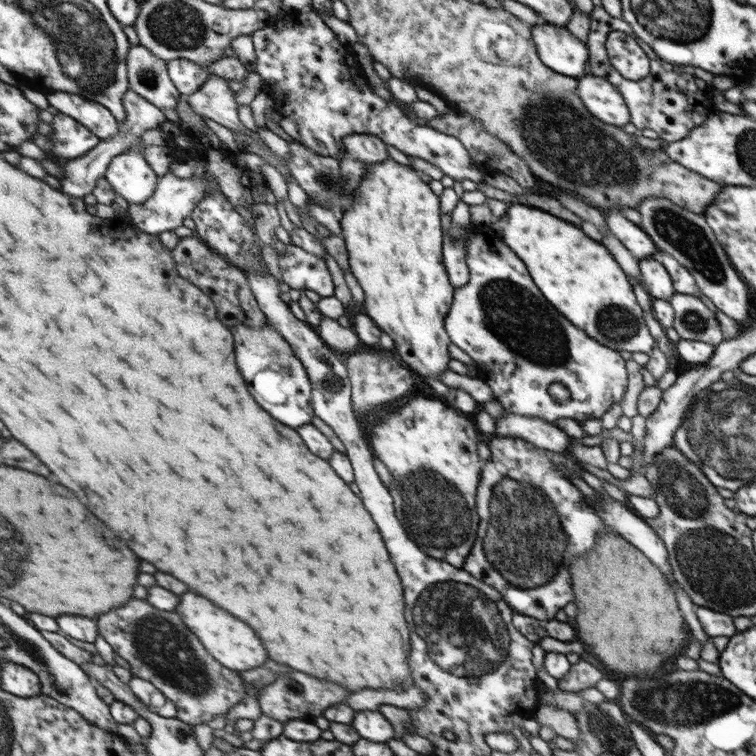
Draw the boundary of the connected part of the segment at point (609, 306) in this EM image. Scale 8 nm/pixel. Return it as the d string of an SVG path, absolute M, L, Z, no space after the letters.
M514 203L508 205L506 213L502 215L492 226L496 235L505 241L510 250L518 250L522 258L526 258L526 266L530 266L530 274L534 274L534 284L540 288L540 292L574 322L574 326L582 326L586 334L597 339L599 343L612 347L614 350L626 350L626 352L652 353L654 349L654 338L650 336L644 320L644 312L638 306L632 286L628 284L626 274L620 270L612 254L598 242L590 240L580 228L548 214L538 208Z

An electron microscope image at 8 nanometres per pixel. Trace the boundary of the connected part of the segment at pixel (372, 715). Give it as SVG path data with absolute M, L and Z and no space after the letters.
M358 712L352 722L362 738L376 743L385 743L396 738L397 730L385 715L380 712Z

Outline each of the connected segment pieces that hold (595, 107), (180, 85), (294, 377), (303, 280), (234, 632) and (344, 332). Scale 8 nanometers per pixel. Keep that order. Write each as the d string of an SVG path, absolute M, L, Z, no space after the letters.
M588 74L581 76L579 83L582 100L590 108L590 114L606 124L619 127L631 122L629 105L608 79Z
M182 58L167 61L167 69L171 82L183 97L199 90L209 75L204 66Z
M268 320L260 327L238 325L232 330L238 334L238 366L242 366L242 374L246 374L246 382L250 382L254 398L258 398L258 402L262 402L262 406L278 418L278 422L286 422L286 426L298 428L310 425L316 416L313 411L313 385L304 363L290 343Z
M290 243L286 245L284 254L278 254L278 260L282 280L290 288L312 290L312 292L317 292L321 297L334 295L334 282L324 258L318 258L316 254L310 254L309 251L302 250L302 247L294 246L294 244Z
M186 592L180 596L180 603L176 606L176 613L181 615L185 620L185 624L194 632L198 634L198 638L202 638L202 642L206 642L206 650L210 650L210 654L222 663L222 666L229 667L230 670L250 670L257 666L262 666L266 662L266 650L260 642L260 638L254 634L254 630L240 622L238 618L230 616L228 612L224 612L222 608L214 606L210 600Z
M322 315L322 321L316 328L318 334L325 339L330 347L338 349L338 352L345 355L363 348L363 344L353 327L343 327L337 320Z

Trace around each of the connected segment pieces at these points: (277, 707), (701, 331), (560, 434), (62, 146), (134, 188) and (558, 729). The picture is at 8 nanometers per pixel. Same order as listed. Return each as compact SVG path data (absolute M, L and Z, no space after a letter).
M288 672L278 674L274 682L266 686L266 690L259 689L256 698L260 703L262 714L274 718L274 720L285 723L296 718L312 723L318 716L323 716L324 710L332 704L338 704L338 702L342 704L346 696L348 696L348 692L332 682L318 680L318 678L306 676L302 672Z
M674 293L670 298L674 309L673 327L684 340L699 340L708 344L721 344L720 320L714 312L698 297L689 294Z
M507 411L495 420L497 437L519 437L533 444L534 447L549 450L550 452L569 453L566 447L571 447L570 437L554 423L549 423L543 418L524 416Z
M58 112L53 121L54 134L48 138L54 144L50 156L74 160L85 157L91 150L97 148L103 141L94 130L78 122L68 114Z
M132 150L114 157L105 178L130 204L148 204L159 177L152 170L144 152Z
M540 704L535 711L534 719L540 726L552 728L558 736L563 736L571 741L580 738L580 729L578 729L576 715L568 710L562 710L562 708L550 706L550 704Z

